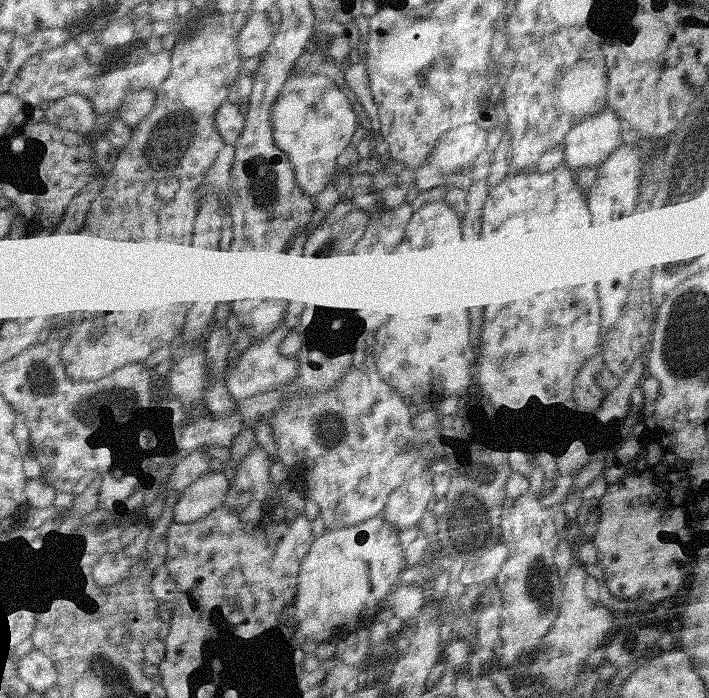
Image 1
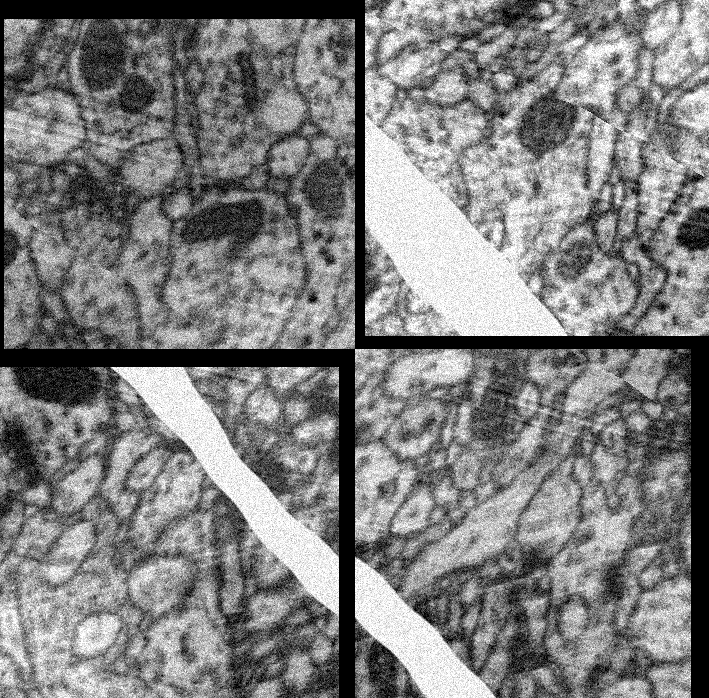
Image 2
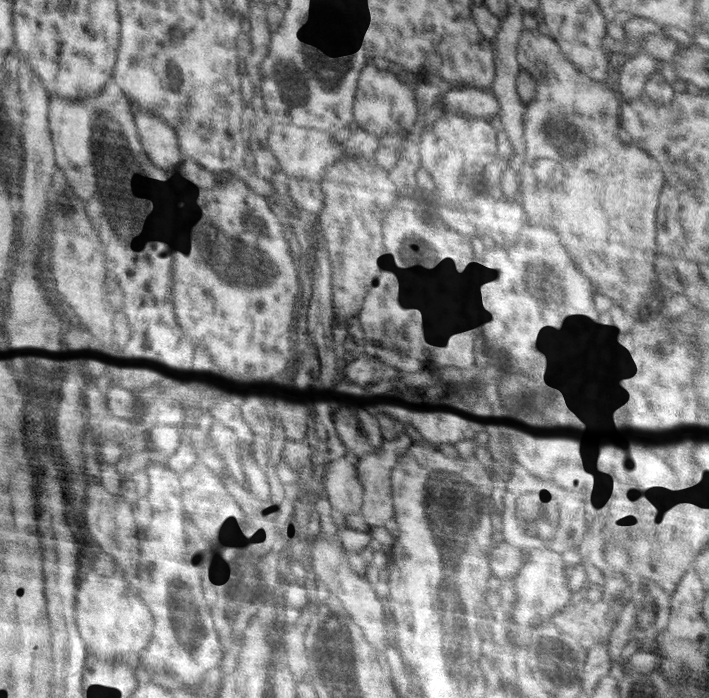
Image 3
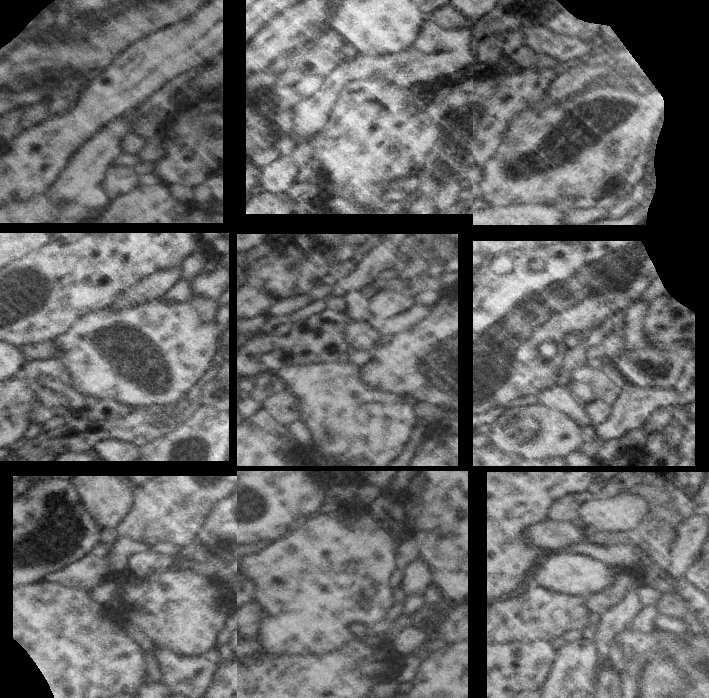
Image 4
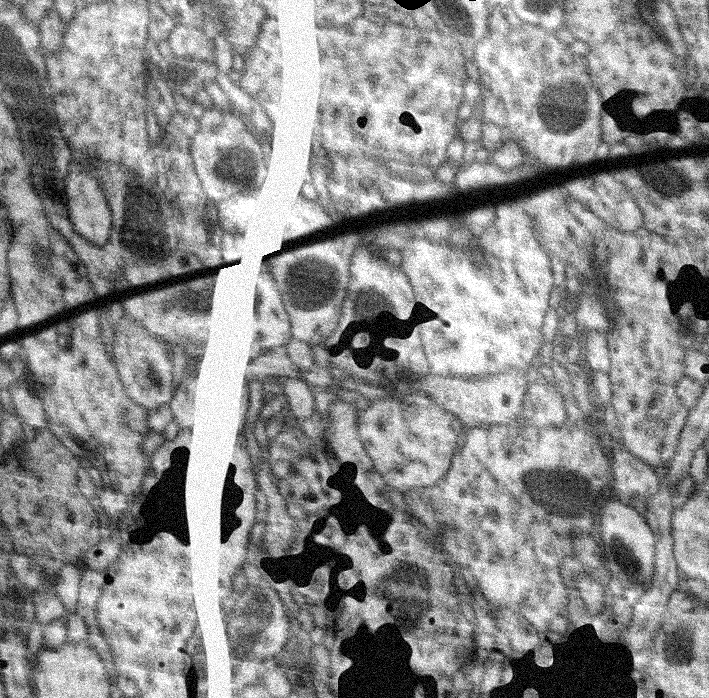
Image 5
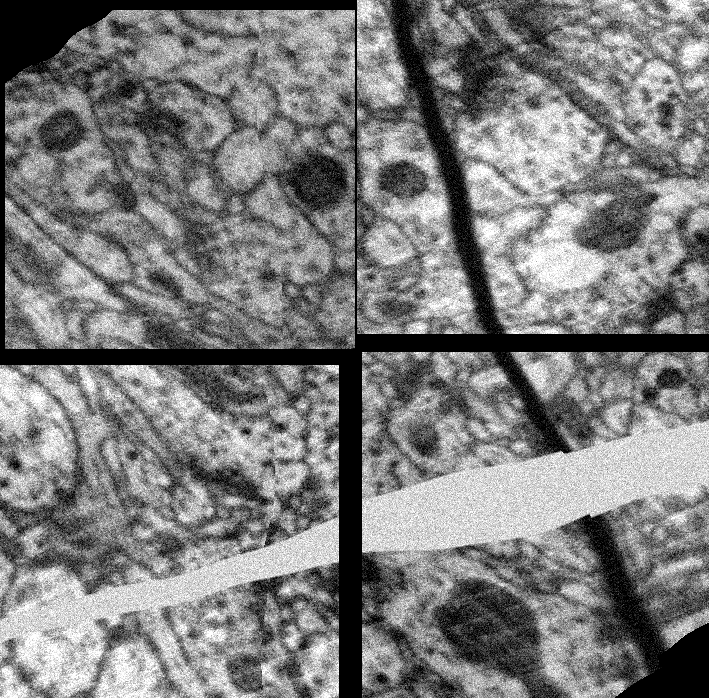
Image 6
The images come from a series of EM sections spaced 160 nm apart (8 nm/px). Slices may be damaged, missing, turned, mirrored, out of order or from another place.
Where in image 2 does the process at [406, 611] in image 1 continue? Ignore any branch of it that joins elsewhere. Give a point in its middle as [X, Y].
[412, 517]

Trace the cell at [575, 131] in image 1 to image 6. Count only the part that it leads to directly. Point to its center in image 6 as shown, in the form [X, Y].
[108, 259]

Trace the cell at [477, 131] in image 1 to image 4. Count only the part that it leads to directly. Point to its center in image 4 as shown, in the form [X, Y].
[107, 497]

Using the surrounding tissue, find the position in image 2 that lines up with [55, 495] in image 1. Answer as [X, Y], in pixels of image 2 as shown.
[33, 480]

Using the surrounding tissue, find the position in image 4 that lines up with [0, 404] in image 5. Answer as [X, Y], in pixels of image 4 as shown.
[118, 167]

